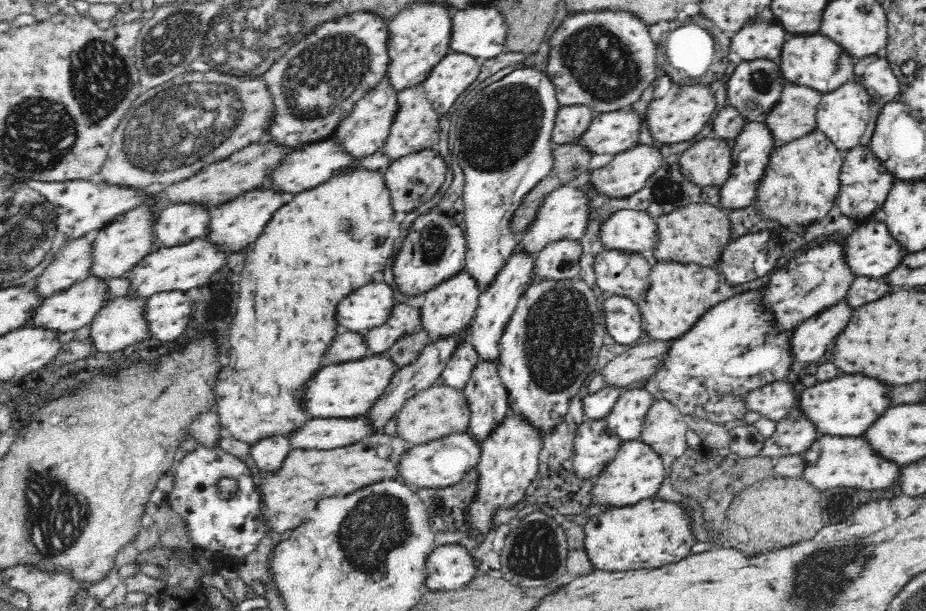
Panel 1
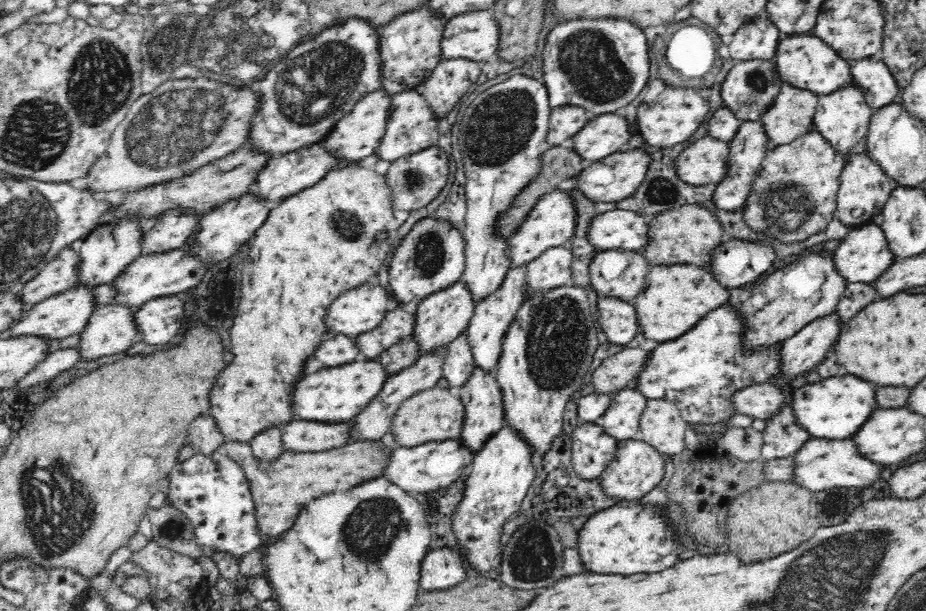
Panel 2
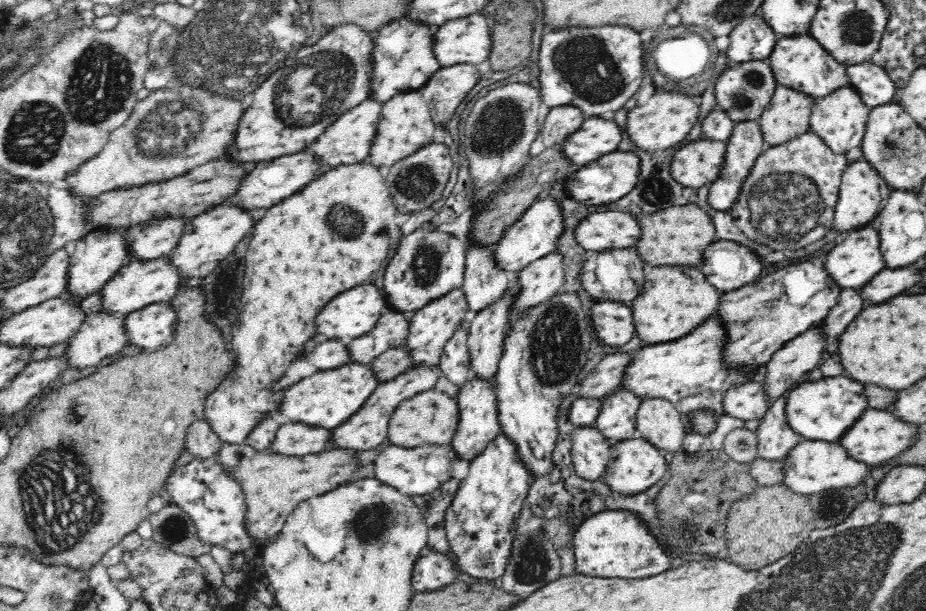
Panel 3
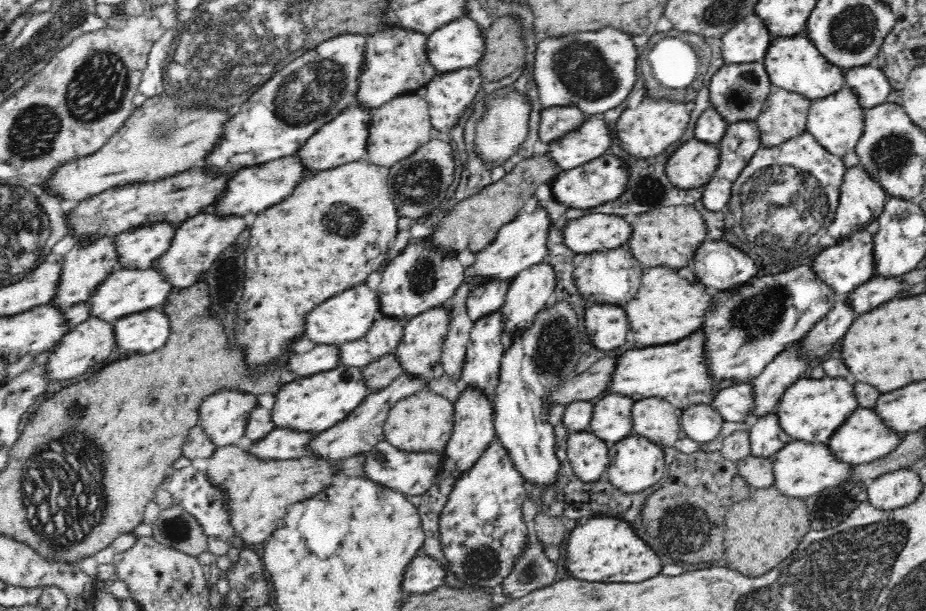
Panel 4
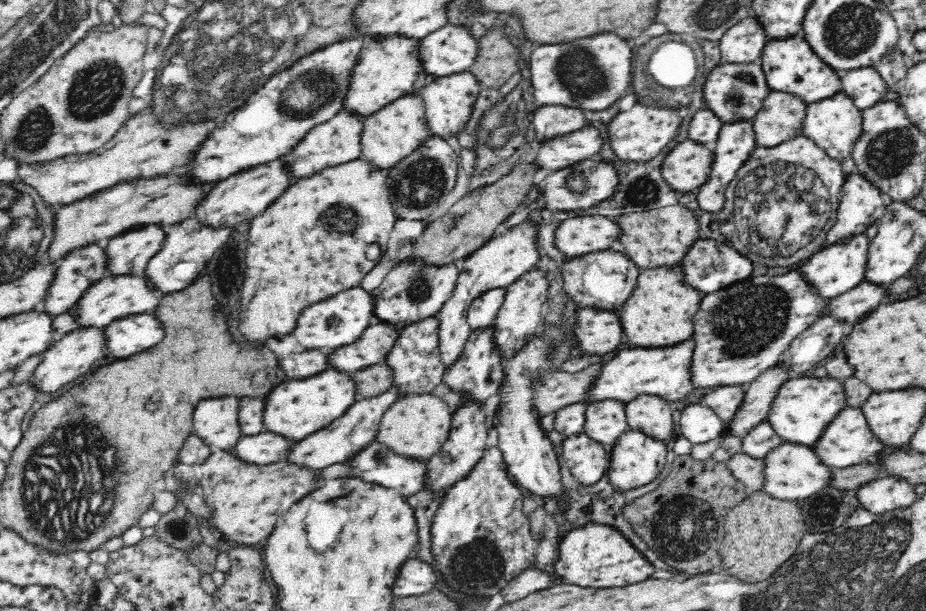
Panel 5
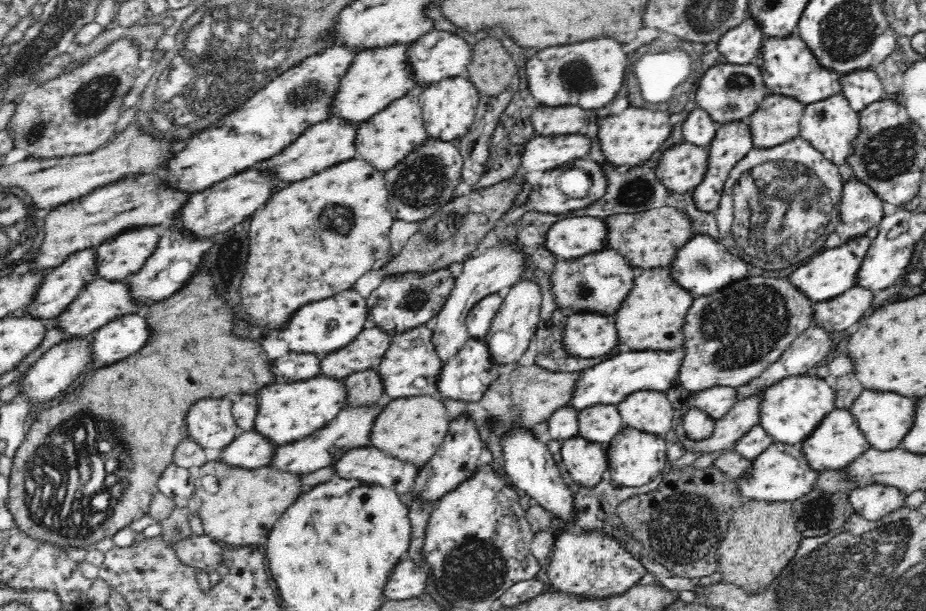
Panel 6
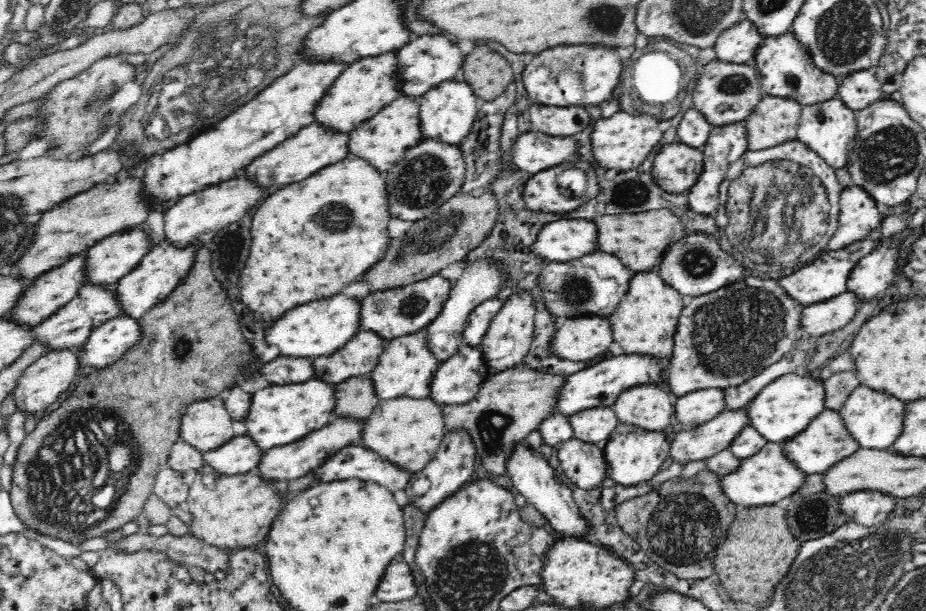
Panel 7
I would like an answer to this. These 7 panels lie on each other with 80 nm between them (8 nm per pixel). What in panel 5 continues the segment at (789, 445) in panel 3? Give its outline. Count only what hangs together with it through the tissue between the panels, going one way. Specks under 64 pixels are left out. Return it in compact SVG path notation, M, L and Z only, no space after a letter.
M768 419L757 424L742 440L742 452L752 458L764 458L770 450L784 444L785 440L774 431Z

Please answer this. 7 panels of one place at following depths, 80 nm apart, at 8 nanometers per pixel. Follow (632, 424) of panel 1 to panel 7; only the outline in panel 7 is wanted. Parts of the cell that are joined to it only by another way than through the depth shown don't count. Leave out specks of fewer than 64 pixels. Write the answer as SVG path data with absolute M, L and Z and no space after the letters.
M597 406L570 415L570 423L574 427L574 437L595 443L607 442L621 422L612 407Z

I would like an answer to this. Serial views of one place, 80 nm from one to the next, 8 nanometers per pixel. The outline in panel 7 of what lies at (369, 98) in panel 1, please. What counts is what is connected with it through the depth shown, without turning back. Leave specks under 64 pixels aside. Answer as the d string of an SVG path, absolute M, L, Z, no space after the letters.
M316 121L296 133L294 138L282 142L278 148L271 150L263 157L257 158L241 173L251 175L263 188L268 188L268 192L272 192L274 188L278 188L282 184L289 185L292 182L300 182L304 178L316 174L318 170L344 160L346 156L350 156L350 154L346 154L350 150L348 142L350 142L348 132L342 134L342 132Z

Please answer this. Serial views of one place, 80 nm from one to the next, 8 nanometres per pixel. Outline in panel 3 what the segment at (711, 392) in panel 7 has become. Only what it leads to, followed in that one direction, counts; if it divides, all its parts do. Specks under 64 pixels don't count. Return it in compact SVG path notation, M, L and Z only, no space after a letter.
M761 379L728 390L724 396L726 414L744 421L764 418L772 404L772 397Z

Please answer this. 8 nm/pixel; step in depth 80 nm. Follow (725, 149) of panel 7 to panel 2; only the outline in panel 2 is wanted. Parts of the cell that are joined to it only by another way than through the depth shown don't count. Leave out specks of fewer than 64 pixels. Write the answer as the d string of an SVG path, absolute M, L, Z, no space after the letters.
M760 120L743 121L738 134L729 142L728 172L726 178L716 185L714 203L716 203L717 209L737 211L744 207L748 196L752 194L752 182L758 178L762 162L766 158L770 146L766 129Z

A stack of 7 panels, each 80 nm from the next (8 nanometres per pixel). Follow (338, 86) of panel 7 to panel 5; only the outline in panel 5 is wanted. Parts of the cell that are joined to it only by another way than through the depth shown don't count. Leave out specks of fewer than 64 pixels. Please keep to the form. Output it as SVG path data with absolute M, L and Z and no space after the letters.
M404 34L364 36L358 64L352 72L352 84L344 107L370 114L400 96L418 93L437 76L428 73L420 57L420 39Z

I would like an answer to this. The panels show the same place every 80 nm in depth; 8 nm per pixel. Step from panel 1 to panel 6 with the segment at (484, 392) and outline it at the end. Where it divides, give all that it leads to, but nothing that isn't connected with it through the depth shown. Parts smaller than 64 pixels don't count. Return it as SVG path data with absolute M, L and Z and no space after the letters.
M466 414L452 418L447 437L444 438L444 442L434 457L421 467L412 493L420 495L423 500L436 503L444 494L454 490L460 482L464 482L464 479L471 477L478 466L478 458L480 458L482 450L484 450L484 442L482 442L482 436L480 436L480 431L476 426L476 420L472 420Z

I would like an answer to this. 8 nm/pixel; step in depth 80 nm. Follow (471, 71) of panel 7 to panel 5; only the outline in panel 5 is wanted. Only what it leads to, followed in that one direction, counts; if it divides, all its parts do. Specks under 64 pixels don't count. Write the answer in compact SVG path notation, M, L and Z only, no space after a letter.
M502 26L490 28L478 42L479 53L469 70L479 78L482 86L502 86L521 68L518 60L522 54L506 36L506 30Z

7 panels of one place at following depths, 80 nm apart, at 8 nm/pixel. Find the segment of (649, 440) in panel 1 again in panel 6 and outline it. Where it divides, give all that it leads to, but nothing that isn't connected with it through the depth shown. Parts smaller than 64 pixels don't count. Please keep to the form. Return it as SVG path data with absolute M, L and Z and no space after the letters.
M644 390L643 392L630 394L630 397L626 398L622 403L618 403L618 406L624 426L658 436L663 436L666 432L670 432L670 428L672 428L672 410L674 408L668 401L666 394L651 392L651 390L645 392Z

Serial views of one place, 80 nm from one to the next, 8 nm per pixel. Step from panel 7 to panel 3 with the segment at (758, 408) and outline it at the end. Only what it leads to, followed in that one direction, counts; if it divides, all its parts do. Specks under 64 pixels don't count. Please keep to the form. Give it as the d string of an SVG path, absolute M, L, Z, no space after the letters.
M826 376L817 381L804 379L790 389L786 397L788 425L804 439L840 441L869 408L866 386L844 376Z

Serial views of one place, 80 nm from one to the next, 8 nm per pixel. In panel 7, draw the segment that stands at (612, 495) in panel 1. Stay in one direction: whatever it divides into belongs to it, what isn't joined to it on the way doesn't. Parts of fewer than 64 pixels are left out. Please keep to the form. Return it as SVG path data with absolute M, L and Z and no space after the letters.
M620 423L604 447L608 463L607 476L618 485L634 486L652 480L660 470L664 460L670 455L671 443L666 441L666 432L652 432L640 427Z

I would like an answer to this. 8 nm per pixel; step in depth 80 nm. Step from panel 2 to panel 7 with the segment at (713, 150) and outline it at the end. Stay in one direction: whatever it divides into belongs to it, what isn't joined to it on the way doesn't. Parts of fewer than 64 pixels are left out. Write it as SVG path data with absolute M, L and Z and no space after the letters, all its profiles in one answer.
M666 143L656 154L652 176L669 193L687 193L704 172L704 153L684 143Z

